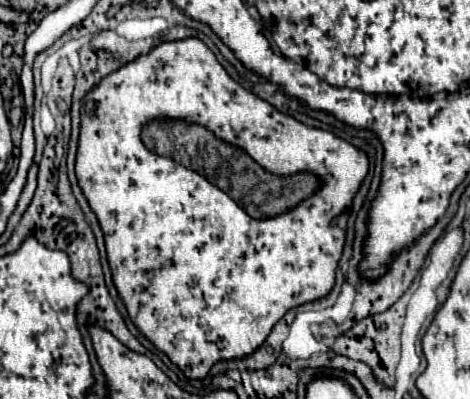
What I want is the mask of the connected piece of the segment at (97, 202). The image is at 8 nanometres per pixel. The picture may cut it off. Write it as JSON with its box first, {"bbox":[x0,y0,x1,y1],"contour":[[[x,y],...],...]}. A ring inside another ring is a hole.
{"bbox":[75,37,369,379],"contour":[[[197,37],[161,43],[149,55],[141,55],[107,75],[87,97],[95,101],[95,111],[91,117],[87,113],[81,115],[75,173],[105,233],[113,283],[133,325],[157,349],[167,353],[189,379],[203,379],[211,365],[221,359],[253,353],[291,307],[321,299],[333,289],[335,269],[345,243],[347,207],[351,207],[353,195],[369,169],[365,153],[329,131],[305,127],[243,89]],[[165,117],[197,123],[223,141],[247,149],[249,157],[269,173],[293,175],[309,171],[319,179],[321,187],[289,213],[265,221],[251,219],[205,177],[143,149],[140,134],[146,122]]]}

